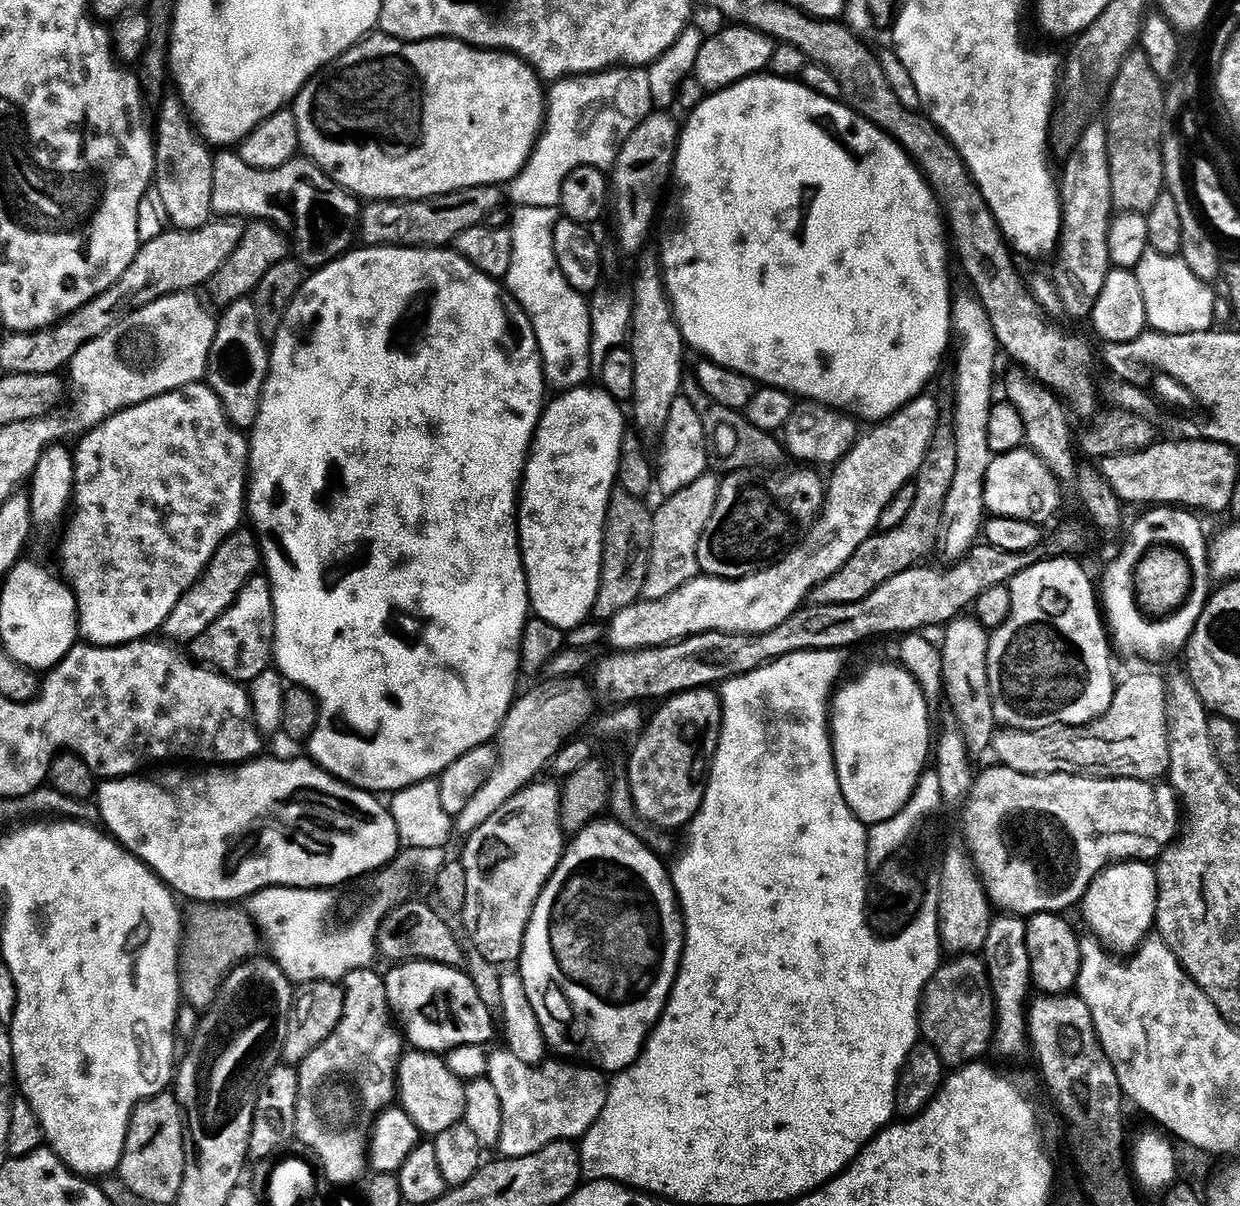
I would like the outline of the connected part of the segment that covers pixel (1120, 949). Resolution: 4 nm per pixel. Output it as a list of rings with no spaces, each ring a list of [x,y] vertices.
[[[1116,862],[1094,875],[1089,883],[1088,892],[1080,904],[1080,911],[1087,926],[1100,938],[1104,938],[1105,948],[1118,958],[1130,958],[1137,954],[1149,939],[1158,914],[1160,884],[1152,866],[1144,862]]]

